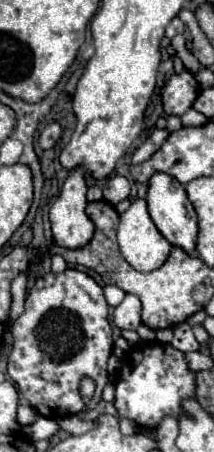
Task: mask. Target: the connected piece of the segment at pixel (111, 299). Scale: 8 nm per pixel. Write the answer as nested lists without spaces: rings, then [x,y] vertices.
[[[107,285],[105,287],[105,299],[111,307],[117,307],[123,301],[123,297],[125,297],[125,291],[119,289],[117,285]]]

